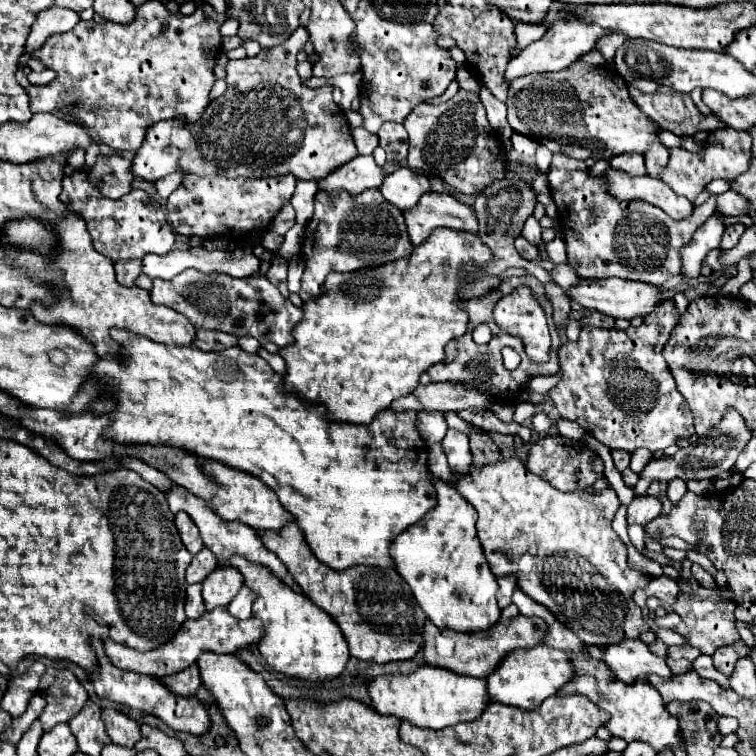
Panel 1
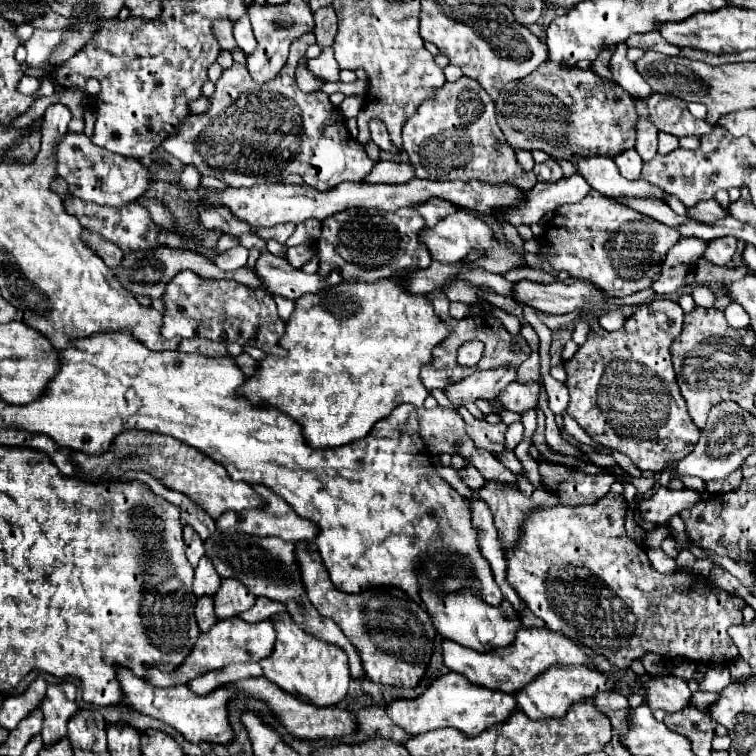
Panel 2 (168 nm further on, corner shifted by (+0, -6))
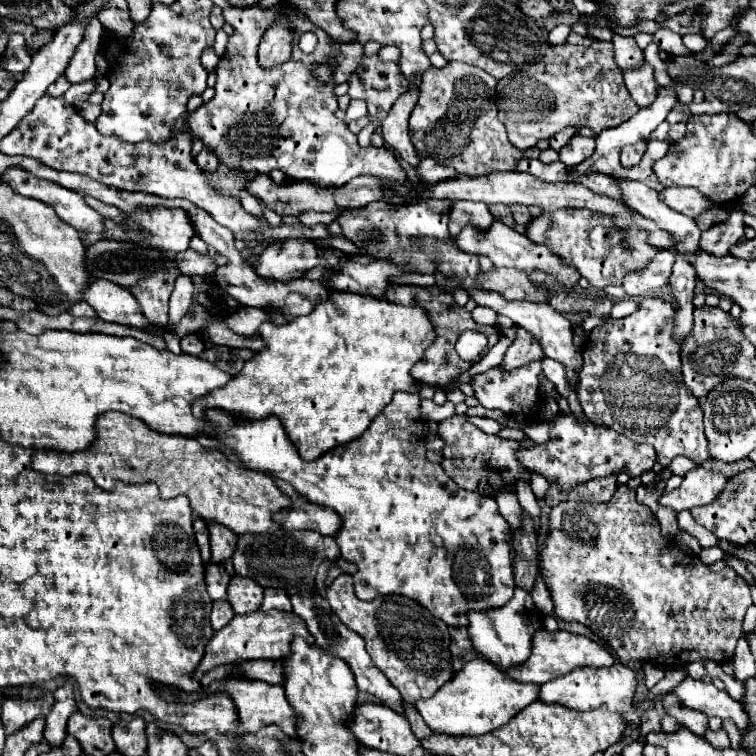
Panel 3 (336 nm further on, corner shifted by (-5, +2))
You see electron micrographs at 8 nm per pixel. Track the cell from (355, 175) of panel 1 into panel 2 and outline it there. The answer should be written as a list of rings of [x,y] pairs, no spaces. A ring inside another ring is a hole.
[[[377,162],[373,170],[365,176],[363,184],[403,184],[415,176],[411,164],[397,164],[397,162]]]

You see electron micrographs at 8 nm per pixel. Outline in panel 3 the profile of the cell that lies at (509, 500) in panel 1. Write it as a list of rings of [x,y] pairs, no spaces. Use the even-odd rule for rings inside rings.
[[[618,486],[618,490],[614,492],[610,502],[602,502],[602,504],[562,502],[562,504],[558,504],[554,508],[554,518],[550,518],[550,534],[546,538],[540,562],[542,562],[544,580],[548,584],[552,600],[554,600],[556,616],[566,622],[582,622],[584,626],[588,626],[596,636],[600,636],[614,650],[614,654],[618,654],[620,662],[636,660],[636,662],[652,662],[652,664],[672,666],[672,664],[688,664],[688,662],[696,662],[696,660],[714,660],[718,664],[724,664],[724,662],[732,660],[732,656],[734,656],[736,642],[742,634],[744,612],[748,610],[748,606],[752,606],[752,596],[750,596],[748,584],[744,582],[744,578],[740,578],[728,566],[726,560],[718,560],[714,564],[704,564],[696,554],[682,552],[674,540],[664,538],[660,534],[660,524],[658,524],[654,512],[648,506],[640,504],[636,500],[636,492],[630,490],[628,486]]]

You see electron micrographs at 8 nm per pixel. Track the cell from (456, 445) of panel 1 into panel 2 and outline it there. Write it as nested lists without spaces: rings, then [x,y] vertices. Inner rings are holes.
[[[465,464],[463,468],[459,468],[459,470],[457,470],[457,476],[459,476],[473,492],[477,492],[477,490],[483,486],[483,482],[485,482],[485,478],[479,474],[479,470],[477,470],[473,464]]]

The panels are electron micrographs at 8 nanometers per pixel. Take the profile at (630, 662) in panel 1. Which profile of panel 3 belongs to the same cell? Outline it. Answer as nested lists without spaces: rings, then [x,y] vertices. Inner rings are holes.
[[[686,678],[676,690],[672,690],[686,706],[704,712],[706,716],[718,716],[722,720],[732,720],[740,732],[740,736],[746,734],[748,730],[748,714],[742,708],[740,702],[732,700],[728,692],[718,690],[714,684],[702,682],[702,680],[692,680]]]

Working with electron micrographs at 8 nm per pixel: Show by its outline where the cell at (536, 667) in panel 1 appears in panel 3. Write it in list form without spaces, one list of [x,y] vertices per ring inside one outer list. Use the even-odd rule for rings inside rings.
[[[616,662],[612,668],[576,668],[576,672],[568,672],[564,676],[540,686],[540,700],[546,704],[562,704],[562,706],[568,706],[574,710],[594,710],[594,708],[606,706],[610,712],[618,712],[618,714],[626,714],[632,710],[634,694],[636,694],[636,676],[634,676],[632,668],[628,668],[626,664],[620,664],[620,662]]]

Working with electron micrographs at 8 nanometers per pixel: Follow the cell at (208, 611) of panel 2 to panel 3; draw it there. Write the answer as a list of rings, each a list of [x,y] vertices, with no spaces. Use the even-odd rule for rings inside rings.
[[[226,600],[214,602],[212,614],[210,614],[210,620],[212,620],[212,628],[214,628],[214,630],[224,628],[232,618],[234,618],[234,610],[232,610],[232,606],[230,606]]]

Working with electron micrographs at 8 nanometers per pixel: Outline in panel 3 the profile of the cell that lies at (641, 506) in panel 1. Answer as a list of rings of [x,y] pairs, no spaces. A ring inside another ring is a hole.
[[[696,466],[684,476],[682,484],[676,490],[664,492],[664,496],[660,498],[660,504],[670,506],[678,512],[690,510],[694,506],[704,506],[714,502],[720,496],[726,482],[728,478],[724,474]]]

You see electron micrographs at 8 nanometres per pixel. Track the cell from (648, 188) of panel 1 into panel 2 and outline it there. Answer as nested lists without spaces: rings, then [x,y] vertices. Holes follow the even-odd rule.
[[[593,156],[587,160],[579,160],[579,174],[587,180],[587,184],[607,198],[651,198],[665,202],[665,190],[645,182],[645,180],[627,180],[619,174],[613,160],[607,156]]]

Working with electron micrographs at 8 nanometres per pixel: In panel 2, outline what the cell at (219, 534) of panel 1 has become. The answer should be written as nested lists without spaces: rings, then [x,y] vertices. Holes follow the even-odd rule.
[[[213,532],[203,542],[203,546],[205,546],[205,556],[215,564],[221,578],[237,578],[243,584],[247,584],[247,588],[251,588],[255,596],[267,596],[277,602],[283,602],[287,606],[287,612],[291,614],[295,622],[299,622],[299,626],[305,626],[307,632],[327,642],[333,642],[347,652],[353,678],[365,676],[363,666],[359,666],[359,654],[349,644],[349,640],[345,640],[339,626],[331,618],[321,616],[315,610],[315,606],[307,600],[307,596],[303,596],[303,588],[299,588],[299,572],[295,572],[295,558],[291,556],[291,550],[295,548],[293,542],[283,542],[279,538],[257,538],[257,536],[235,534],[235,532],[229,532],[229,534]]]

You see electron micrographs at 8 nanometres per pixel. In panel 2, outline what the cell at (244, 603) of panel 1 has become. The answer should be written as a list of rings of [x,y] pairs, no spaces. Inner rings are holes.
[[[261,596],[261,598],[255,600],[255,604],[253,604],[247,612],[241,612],[239,618],[245,620],[245,622],[249,622],[249,624],[255,624],[255,622],[263,622],[263,620],[267,620],[269,616],[279,614],[279,612],[285,612],[285,604]]]

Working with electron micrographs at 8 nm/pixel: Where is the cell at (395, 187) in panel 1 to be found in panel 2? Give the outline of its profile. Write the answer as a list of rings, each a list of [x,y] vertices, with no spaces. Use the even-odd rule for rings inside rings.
[[[433,198],[433,200],[427,200],[427,202],[415,204],[413,208],[423,216],[427,228],[433,228],[443,216],[447,216],[447,214],[451,214],[451,212],[457,210],[457,206],[453,206],[451,202],[441,200],[441,198]]]

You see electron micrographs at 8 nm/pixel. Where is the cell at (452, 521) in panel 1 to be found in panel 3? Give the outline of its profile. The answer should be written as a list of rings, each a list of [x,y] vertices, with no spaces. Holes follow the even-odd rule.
[[[516,588],[512,600],[504,608],[494,608],[488,612],[470,612],[468,614],[468,634],[472,638],[474,648],[488,658],[492,664],[502,668],[516,668],[528,660],[532,654],[532,638],[538,630],[544,628],[542,614],[534,606],[532,596],[526,590]]]

